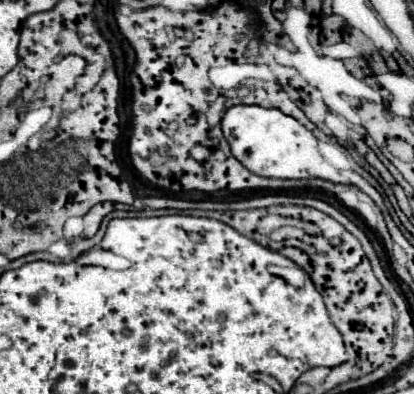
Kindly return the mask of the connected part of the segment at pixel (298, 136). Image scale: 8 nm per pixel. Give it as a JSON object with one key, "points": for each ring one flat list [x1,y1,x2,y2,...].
{"points":[[236,105,230,107,222,119,222,131,226,141,230,143,232,155,252,173,260,177,278,177,278,179,324,179,330,183,350,183,338,169,326,163,318,151,318,139,294,117,284,115,280,109,266,109,260,105]]}

